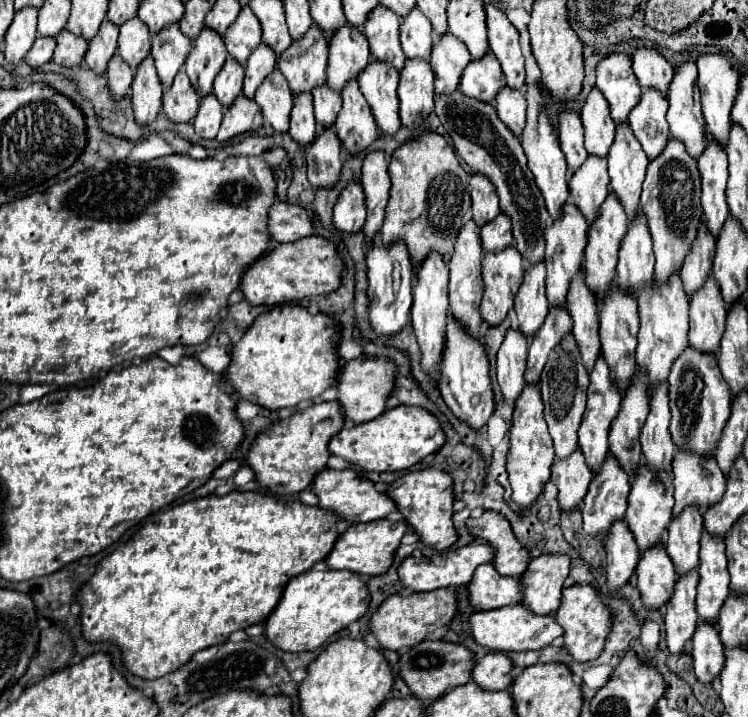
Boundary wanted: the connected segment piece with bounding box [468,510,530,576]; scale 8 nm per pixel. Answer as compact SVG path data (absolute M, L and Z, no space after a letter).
M486 510L480 518L470 518L468 530L476 538L484 538L496 548L494 568L502 576L522 576L526 572L530 552L518 542L510 522L500 512Z

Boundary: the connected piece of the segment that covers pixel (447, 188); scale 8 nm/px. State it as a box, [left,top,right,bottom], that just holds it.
[382,130,470,262]

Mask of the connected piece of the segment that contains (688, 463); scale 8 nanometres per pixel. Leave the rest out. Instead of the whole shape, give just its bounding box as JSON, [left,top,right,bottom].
[672,450,726,516]

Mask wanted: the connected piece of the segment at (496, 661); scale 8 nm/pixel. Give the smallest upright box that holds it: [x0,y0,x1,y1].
[474,652,514,690]

